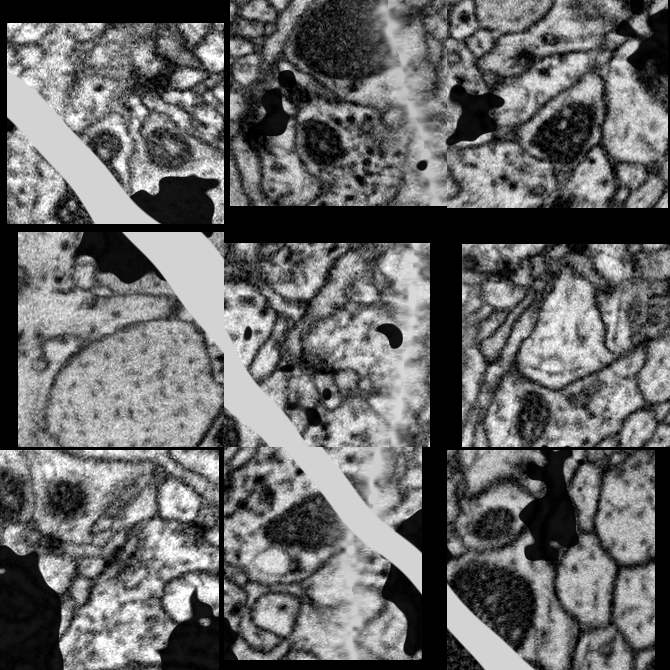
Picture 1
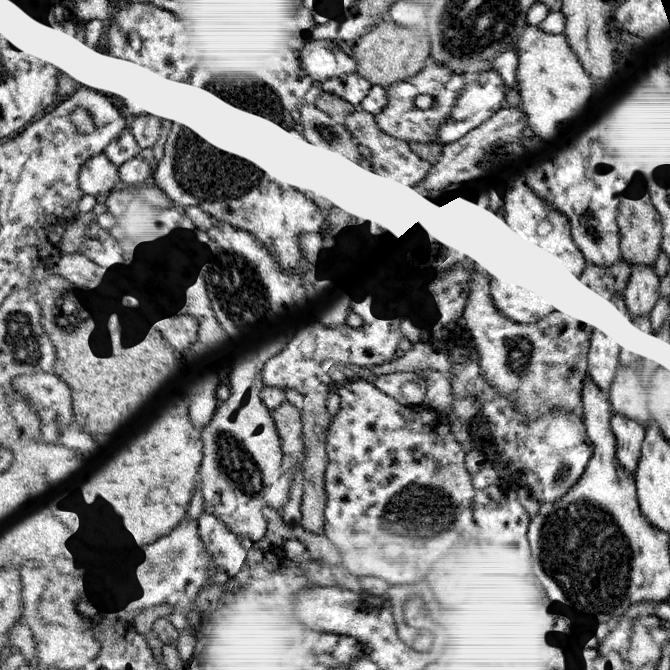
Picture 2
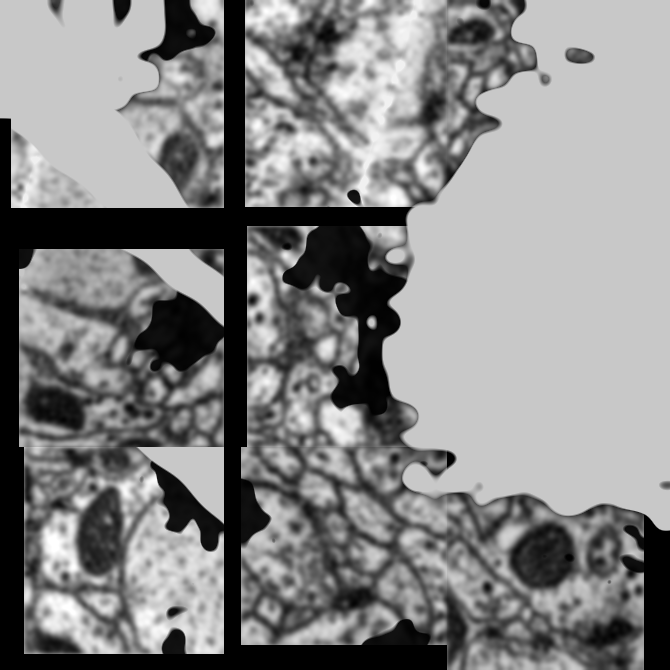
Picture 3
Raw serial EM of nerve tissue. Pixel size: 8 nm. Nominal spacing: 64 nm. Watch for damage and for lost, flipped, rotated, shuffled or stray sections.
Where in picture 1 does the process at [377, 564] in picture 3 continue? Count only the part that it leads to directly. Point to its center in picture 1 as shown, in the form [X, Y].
[638, 431]

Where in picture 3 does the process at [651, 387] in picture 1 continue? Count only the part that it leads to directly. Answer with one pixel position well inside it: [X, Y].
[397, 586]

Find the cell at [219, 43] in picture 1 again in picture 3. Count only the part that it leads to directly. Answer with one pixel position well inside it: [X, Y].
[207, 382]

